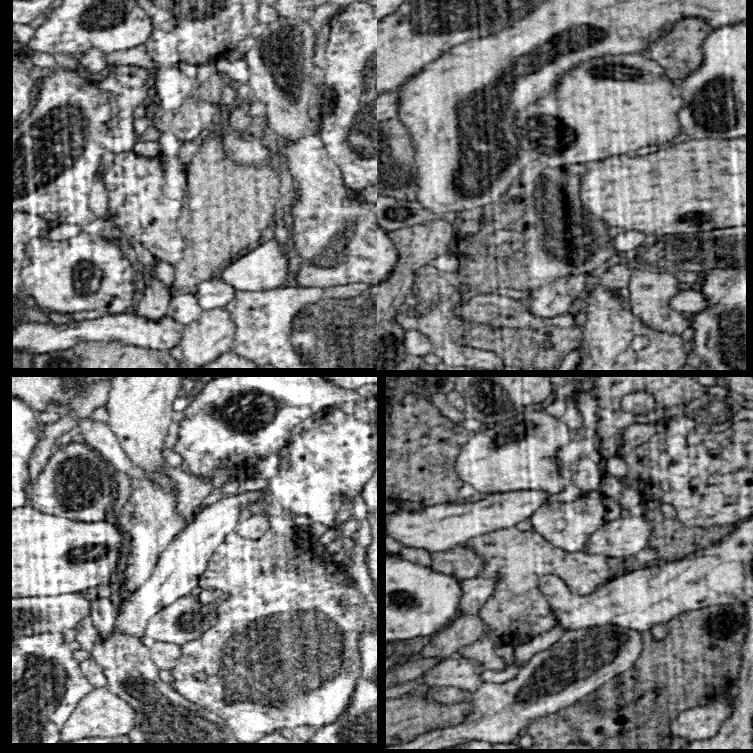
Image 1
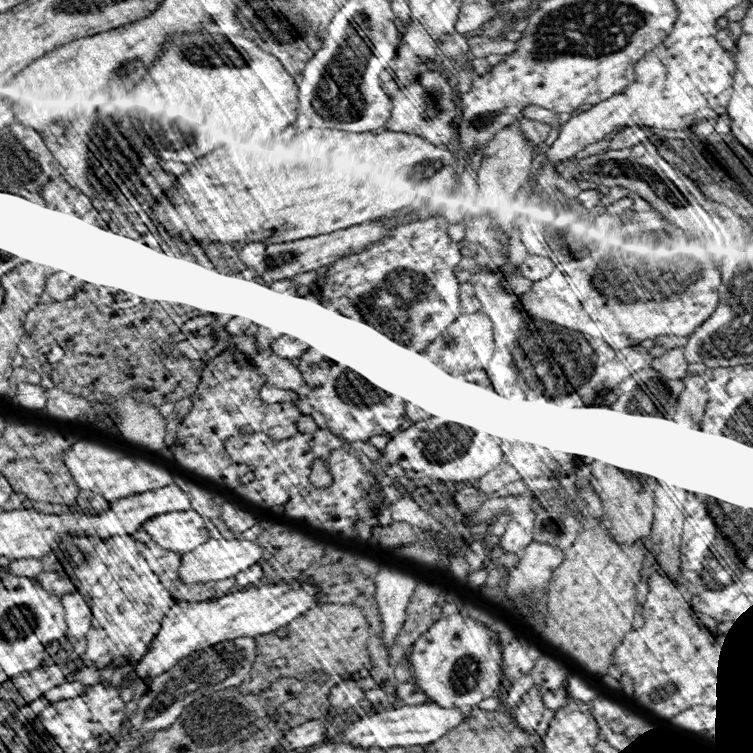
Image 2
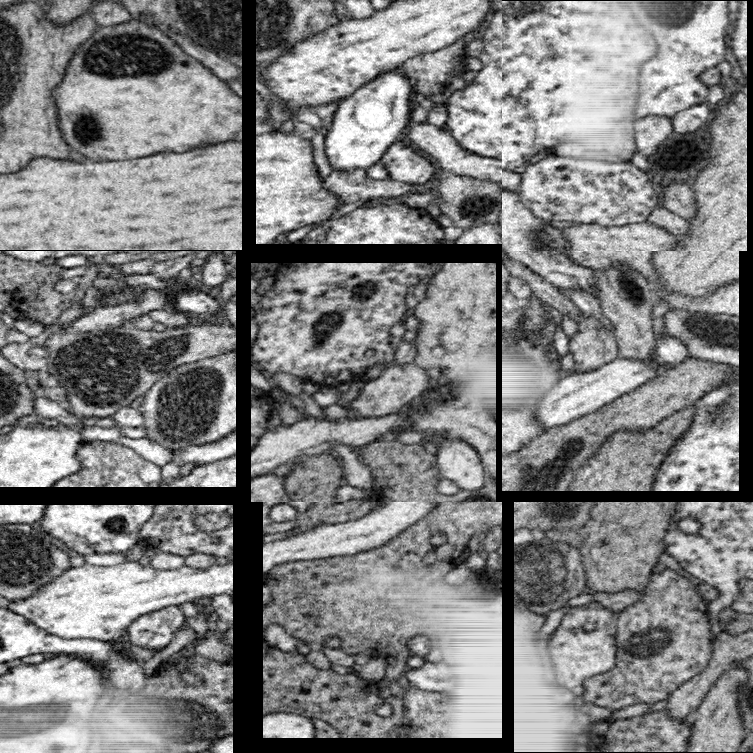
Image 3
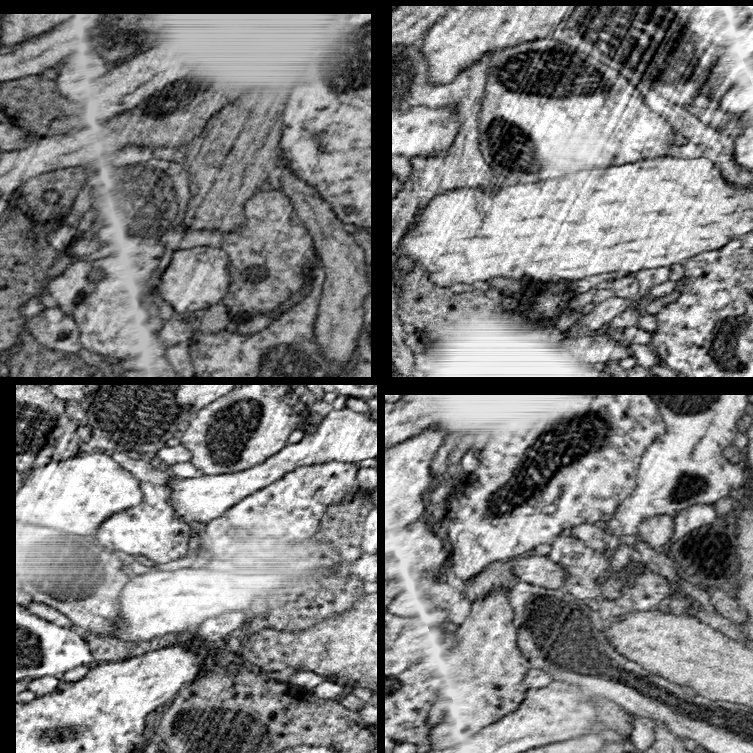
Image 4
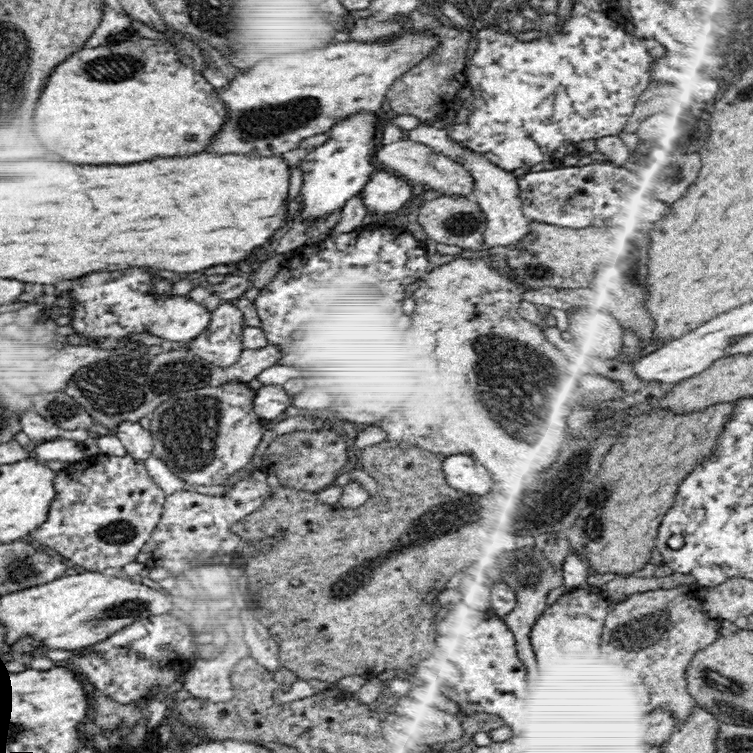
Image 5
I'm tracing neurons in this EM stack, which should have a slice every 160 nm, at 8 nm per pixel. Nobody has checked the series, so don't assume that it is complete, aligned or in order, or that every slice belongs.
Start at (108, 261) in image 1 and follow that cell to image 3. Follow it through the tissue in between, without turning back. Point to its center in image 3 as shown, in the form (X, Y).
(434, 678)

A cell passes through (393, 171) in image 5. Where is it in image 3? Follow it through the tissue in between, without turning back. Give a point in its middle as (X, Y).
(437, 143)

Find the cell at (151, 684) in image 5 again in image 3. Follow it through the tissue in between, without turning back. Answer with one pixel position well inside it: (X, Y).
(153, 632)

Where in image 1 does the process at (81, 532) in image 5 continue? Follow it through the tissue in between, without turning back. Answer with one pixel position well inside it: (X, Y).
(567, 526)

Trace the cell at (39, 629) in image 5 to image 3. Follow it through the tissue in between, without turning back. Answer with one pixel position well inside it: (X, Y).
(98, 603)

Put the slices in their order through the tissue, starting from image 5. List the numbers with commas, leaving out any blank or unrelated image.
5, 3, 4, 2, 1

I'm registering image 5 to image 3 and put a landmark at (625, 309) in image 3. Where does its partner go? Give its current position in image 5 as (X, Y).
(642, 313)

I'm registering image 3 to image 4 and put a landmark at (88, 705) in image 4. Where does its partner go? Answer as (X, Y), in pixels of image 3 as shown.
(51, 690)

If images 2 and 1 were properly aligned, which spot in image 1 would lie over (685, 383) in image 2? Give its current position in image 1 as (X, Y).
(310, 14)

